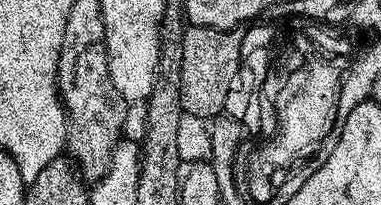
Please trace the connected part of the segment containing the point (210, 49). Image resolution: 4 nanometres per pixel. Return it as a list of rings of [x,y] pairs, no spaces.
[[[189,26],[184,32],[182,45],[180,106],[182,111],[210,121],[218,117],[226,106],[226,96],[236,87],[242,58],[244,29],[206,28]]]

